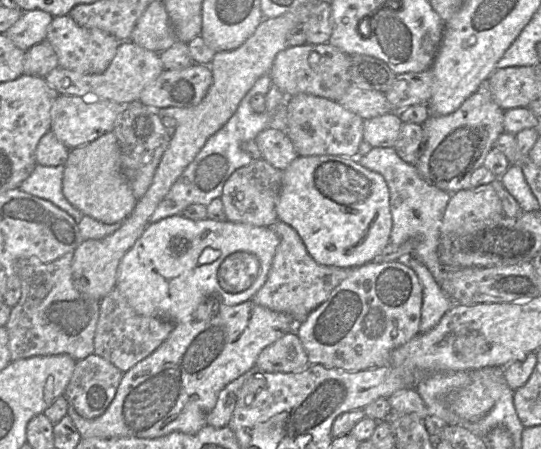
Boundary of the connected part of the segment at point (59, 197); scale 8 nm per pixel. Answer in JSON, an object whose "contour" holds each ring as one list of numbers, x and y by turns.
{"contour":[[37,164,30,176,20,184,19,189,52,202,79,223,84,215,64,197,63,173,64,165,50,167]]}

